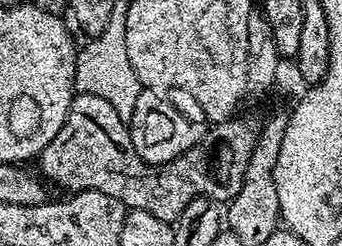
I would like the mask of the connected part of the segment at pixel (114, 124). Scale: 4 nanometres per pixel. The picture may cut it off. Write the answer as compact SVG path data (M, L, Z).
M77 93L63 127L59 127L59 135L55 135L55 139L51 139L51 143L47 143L47 147L41 152L39 173L46 182L54 181L55 184L69 189L65 191L103 191L103 195L111 195L111 199L123 202L126 210L151 211L155 219L173 223L183 215L187 203L197 197L209 197L218 203L228 203L235 195L239 195L239 187L243 187L243 175L253 154L258 132L256 124L253 126L251 122L244 121L241 115L237 115L206 128L201 134L201 141L195 143L195 147L191 147L168 165L152 165L141 158L139 151L135 151L127 122L119 119L115 107L111 107L107 99L99 99L99 95Z

